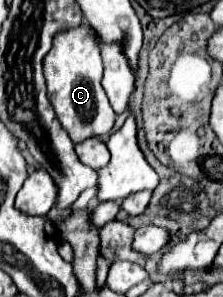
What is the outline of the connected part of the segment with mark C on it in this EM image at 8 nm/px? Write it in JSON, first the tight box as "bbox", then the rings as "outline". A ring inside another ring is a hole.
{"bbox":[43,22,117,144],"outline":[[[83,22],[77,28],[67,28],[55,34],[53,48],[45,56],[43,70],[45,70],[49,100],[73,144],[111,132],[117,116],[111,110],[107,94],[101,86],[101,76],[103,76],[101,50],[95,30],[87,22]]]}

